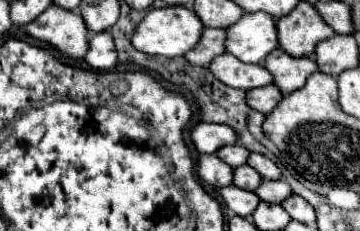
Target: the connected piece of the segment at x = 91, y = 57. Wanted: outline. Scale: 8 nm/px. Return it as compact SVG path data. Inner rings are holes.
M103 31L103 33L91 37L85 61L95 71L109 71L117 65L115 43L111 43L111 33L109 31Z

